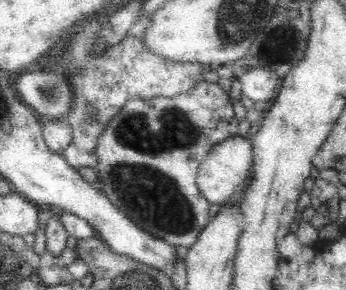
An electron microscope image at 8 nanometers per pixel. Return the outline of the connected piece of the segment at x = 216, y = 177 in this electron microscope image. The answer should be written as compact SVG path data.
M229 136L227 140L216 144L198 164L197 185L202 196L209 200L210 204L222 205L236 192L236 188L248 176L253 166L253 152L252 143L247 136Z

